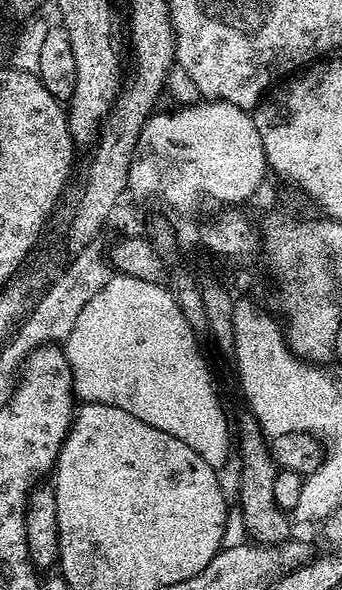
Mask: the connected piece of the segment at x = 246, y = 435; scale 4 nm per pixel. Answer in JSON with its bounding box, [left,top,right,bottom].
[235,414,290,544]

